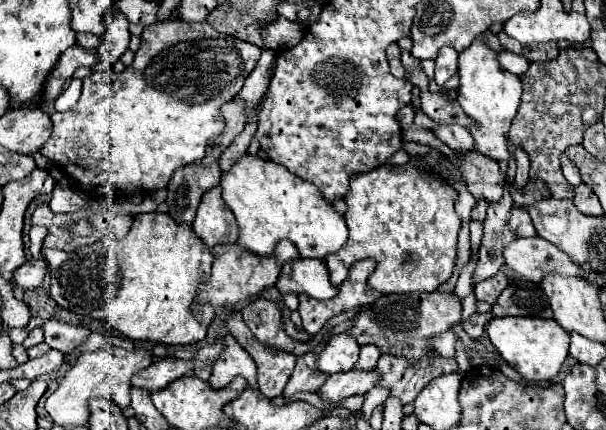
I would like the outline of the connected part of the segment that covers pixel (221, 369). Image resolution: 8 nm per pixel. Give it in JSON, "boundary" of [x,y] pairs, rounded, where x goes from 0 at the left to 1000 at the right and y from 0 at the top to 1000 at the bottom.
{"boundary":[[[381,777],[371,781],[371,800],[375,800],[375,809],[371,809],[368,828],[355,842],[345,893],[351,902],[371,902],[384,879],[401,874],[408,884],[411,902],[427,907],[424,902],[424,856],[421,856],[417,833],[384,791]]]}

